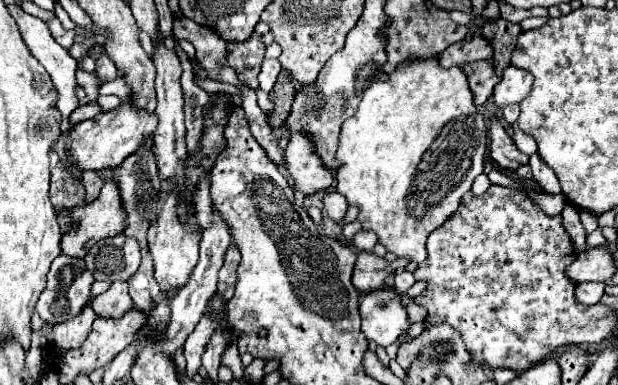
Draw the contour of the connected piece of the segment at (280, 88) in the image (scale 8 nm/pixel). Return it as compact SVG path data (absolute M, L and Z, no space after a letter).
M281 72L279 80L275 82L273 90L269 92L269 100L273 102L273 110L267 114L267 118L269 118L269 126L271 126L273 130L277 130L277 128L285 122L285 116L289 114L293 96L295 96L295 86L293 86L293 82L287 78L287 74Z

